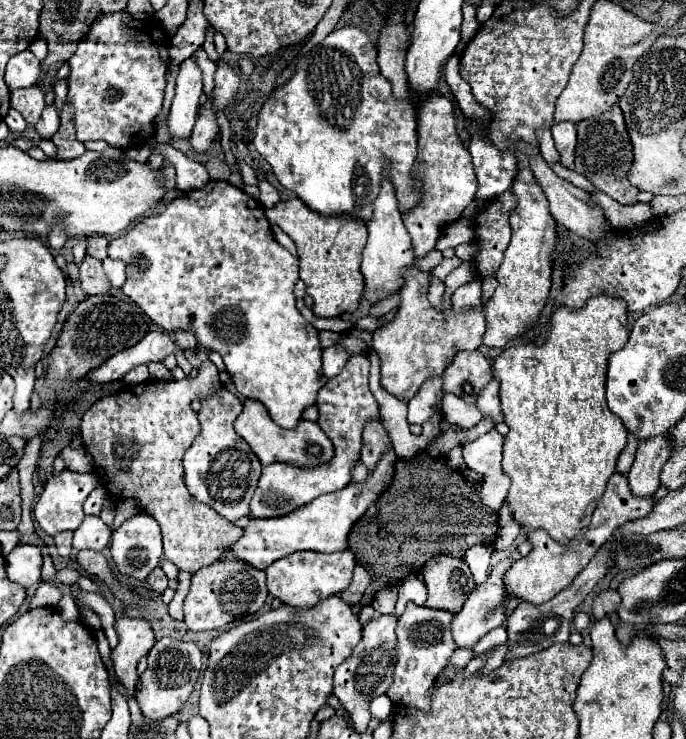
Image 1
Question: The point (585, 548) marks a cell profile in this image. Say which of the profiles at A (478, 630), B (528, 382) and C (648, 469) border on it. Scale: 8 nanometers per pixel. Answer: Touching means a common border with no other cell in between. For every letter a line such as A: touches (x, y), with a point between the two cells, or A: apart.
A: touches (503, 581)
B: touches (582, 529)
C: touches (631, 490)

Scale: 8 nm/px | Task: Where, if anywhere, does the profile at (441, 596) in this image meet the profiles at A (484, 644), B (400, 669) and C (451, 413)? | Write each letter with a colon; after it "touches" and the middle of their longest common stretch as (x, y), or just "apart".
A: apart
B: touches (439, 609)
C: apart

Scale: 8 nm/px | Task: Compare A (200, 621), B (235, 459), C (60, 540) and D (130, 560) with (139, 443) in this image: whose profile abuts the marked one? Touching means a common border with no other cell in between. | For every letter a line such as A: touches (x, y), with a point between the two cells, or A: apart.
A: touches (205, 565)
B: touches (185, 482)
C: apart
D: touches (159, 527)

